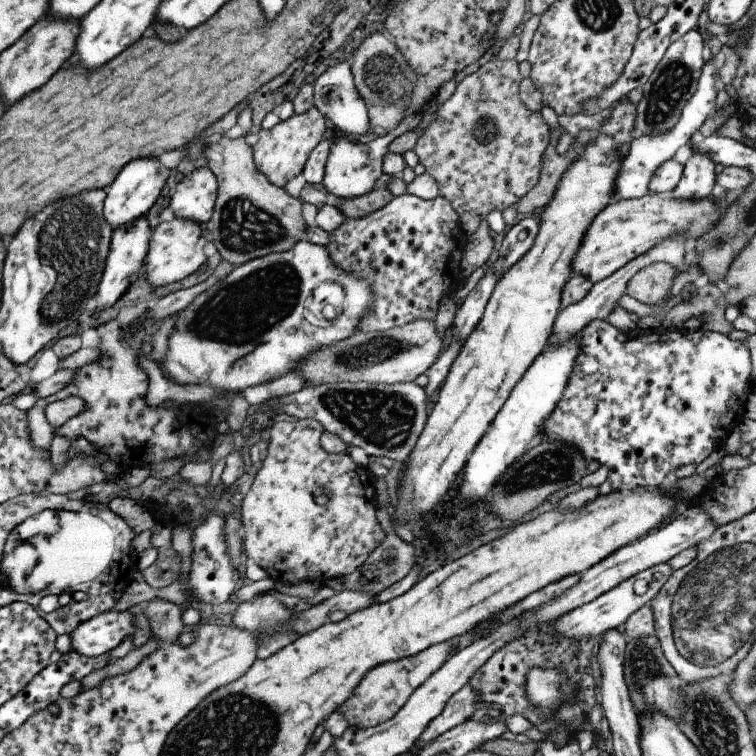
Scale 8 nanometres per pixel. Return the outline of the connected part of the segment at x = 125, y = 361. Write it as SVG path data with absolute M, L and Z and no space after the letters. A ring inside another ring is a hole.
M175 313L165 318L152 321L140 315L134 320L135 327L133 328L130 327L129 323L121 324L117 319L111 319L101 323L96 328L96 333L98 334L96 349L98 350L99 358L95 360L95 362L90 362L85 366L76 368L72 381L69 381L55 394L37 399L33 406L26 410L26 425L31 446L34 449L47 451L55 435L63 436L67 442L70 442L70 446L73 446L75 440L78 438L85 438L98 452L100 457L111 460L111 462L116 462L118 464L118 470L137 467L147 468L147 470L150 471L155 468L159 462L173 460L173 458L179 458L183 465L191 461L197 462L195 452L199 450L200 446L206 446L208 444L205 438L205 432L203 432L203 427L198 424L189 424L188 428L187 426L183 426L183 424L179 422L179 420L183 420L183 414L179 414L179 410L177 410L179 405L162 407L163 404L158 404L155 406L147 406L147 404L145 404L145 392L147 392L148 370L147 368L141 368L139 366L142 358L149 363L149 369L151 367L157 368L157 365L163 362L168 349L167 337L173 330L177 317L178 314ZM141 344L149 344L149 346L151 346L149 354L144 355L141 352ZM67 396L79 396L79 398L85 402L86 410L67 420L54 432L45 420L43 409L50 402L67 398Z

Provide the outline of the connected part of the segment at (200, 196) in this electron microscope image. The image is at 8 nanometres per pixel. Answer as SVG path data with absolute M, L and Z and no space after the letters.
M191 176L187 184L176 184L169 204L174 217L206 223L216 199L217 184L199 184L201 176Z

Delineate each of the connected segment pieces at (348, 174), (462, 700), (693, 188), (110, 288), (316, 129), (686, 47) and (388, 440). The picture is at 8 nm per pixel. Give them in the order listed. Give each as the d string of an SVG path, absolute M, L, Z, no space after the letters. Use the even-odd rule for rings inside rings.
M415 113L407 115L393 129L389 129L387 134L382 137L376 137L375 139L362 144L361 140L357 142L351 142L347 140L347 137L342 135L335 135L332 140L332 145L329 147L328 155L326 156L326 163L324 166L324 175L322 178L322 184L326 189L326 192L333 194L337 198L341 197L356 197L365 194L370 191L377 177L381 172L381 159L387 152L387 145L398 135L406 129L413 129L417 122L420 120L421 114Z
M467 685L460 688L446 703L446 706L418 736L416 744L418 747L427 744L431 739L439 736L442 732L464 723L469 720L471 714L475 711L473 704L474 691Z
M693 151L682 164L677 186L670 192L676 199L700 199L716 190L714 162L707 155Z
M146 215L138 216L127 224L112 230L109 250L103 265L101 280L97 283L96 294L93 298L94 309L101 311L110 307L129 288L132 282L143 271L144 258L152 229L147 223Z
M311 106L303 114L293 113L291 117L279 121L269 129L260 129L256 144L251 147L254 167L262 172L271 184L283 188L289 177L297 176L302 171L309 153L323 138L327 125L326 118Z
M688 30L679 40L672 42L658 60L657 66L642 84L642 96L636 103L632 138L659 136L667 132L677 122L685 103L696 91L696 84L705 62L703 43L699 31Z
M413 381L392 385L340 382L282 395L278 398L276 412L297 420L314 418L322 430L339 437L346 445L359 446L367 456L386 456L403 462L425 424L425 405L425 391Z

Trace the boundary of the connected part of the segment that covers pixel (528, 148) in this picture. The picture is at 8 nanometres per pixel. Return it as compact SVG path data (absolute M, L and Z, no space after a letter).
M513 58L506 61L499 59L489 60L485 64L476 65L471 70L465 72L461 77L458 77L455 91L451 94L443 104L438 104L435 99L432 99L429 104L424 107L426 111L431 106L437 106L437 117L433 122L428 124L425 130L417 137L416 143L412 148L412 151L417 155L418 163L423 165L425 173L429 173L429 176L436 180L438 186L438 194L443 198L446 198L453 207L453 210L460 215L462 212L471 212L477 214L483 218L490 210L497 209L502 211L504 208L514 206L514 204L526 193L529 192L535 183L537 182L540 168L543 150L545 146L549 144L549 130L545 121L541 118L538 112L529 111L517 97L517 87L521 82L522 77L517 70L518 62Z

